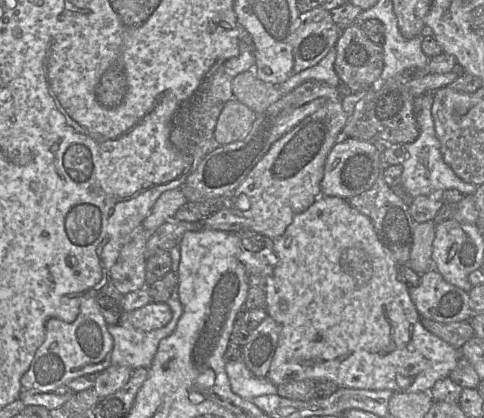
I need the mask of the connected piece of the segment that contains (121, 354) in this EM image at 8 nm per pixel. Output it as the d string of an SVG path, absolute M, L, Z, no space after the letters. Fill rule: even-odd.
M176 285L167 305L172 310L172 318L164 327L153 331L136 329L130 321L130 312L122 311L120 321L116 325L108 325L108 331L113 338L111 363L125 365L131 369L149 369L157 352L160 341L171 335L183 313Z

